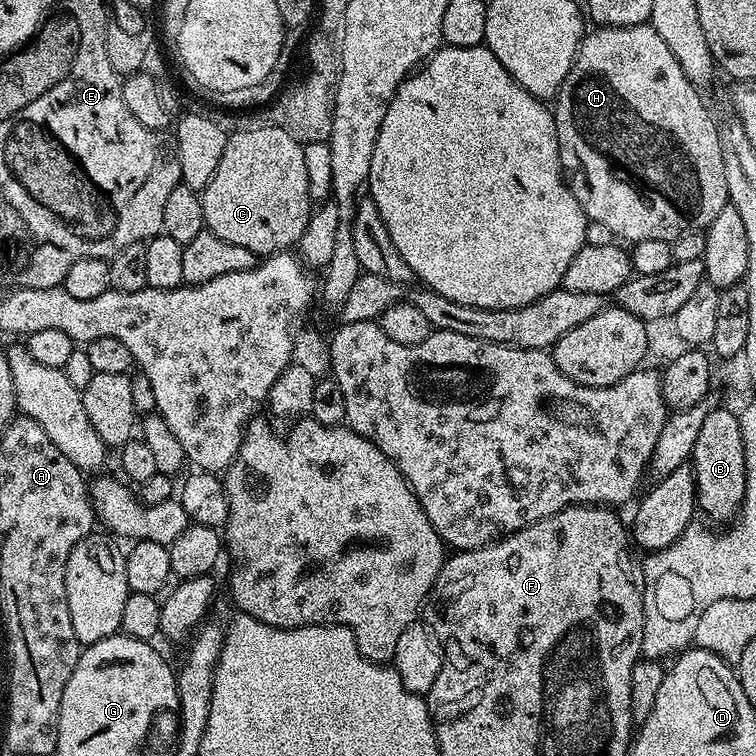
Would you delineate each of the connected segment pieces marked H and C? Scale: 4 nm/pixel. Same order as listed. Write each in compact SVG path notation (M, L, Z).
M651 23L618 26L617 28L596 26L581 40L580 49L576 51L576 57L570 66L570 74L566 74L560 91L554 97L556 141L560 151L560 167L568 189L574 194L578 206L582 206L584 215L589 220L609 228L617 241L637 244L646 238L658 238L671 242L687 232L706 230L710 226L710 222L714 222L714 218L718 218L718 213L730 202L718 120L717 117L714 118L708 113L703 98L696 92L699 92L697 85L690 83L684 76L682 66L678 66L678 58L674 58L674 54L670 54L670 46L666 46L666 42L662 42L662 37L652 29Z
M257 126L231 133L218 161L218 170L214 170L214 178L204 187L200 201L205 229L218 234L218 238L234 242L234 246L243 246L258 258L289 251L299 245L302 230L306 230L308 217L314 211L314 201L308 193L304 145L281 128Z

